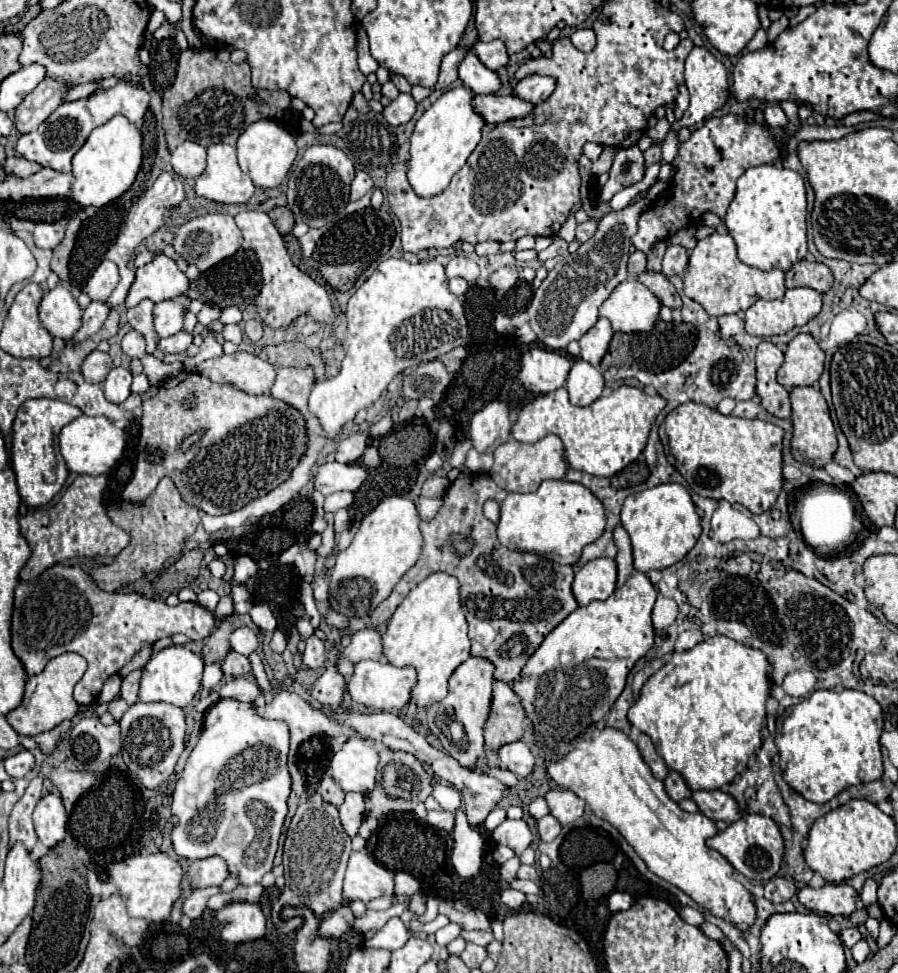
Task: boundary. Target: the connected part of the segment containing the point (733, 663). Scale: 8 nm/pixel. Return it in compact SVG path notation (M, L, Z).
M709 637L689 651L673 653L671 661L643 685L639 699L629 709L629 721L651 737L665 765L677 771L691 791L721 789L745 769L749 757L763 745L761 731L767 717L771 685L771 661L767 661L763 651L729 637Z

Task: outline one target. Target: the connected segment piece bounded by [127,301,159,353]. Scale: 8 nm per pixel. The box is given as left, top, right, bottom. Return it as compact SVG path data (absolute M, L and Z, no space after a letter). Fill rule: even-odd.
M141 301L137 307L127 311L129 325L147 339L147 353L153 353L159 343L159 335L153 329L153 305L153 301Z

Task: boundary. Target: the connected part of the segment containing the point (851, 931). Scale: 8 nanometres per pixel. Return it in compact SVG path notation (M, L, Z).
M847 927L847 929L843 929L843 931L839 933L839 939L841 939L841 943L843 943L845 947L853 947L853 945L861 939L861 933L859 933L859 929L855 929L855 927Z

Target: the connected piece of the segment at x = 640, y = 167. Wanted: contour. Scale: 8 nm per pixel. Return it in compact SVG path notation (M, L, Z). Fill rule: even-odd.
M637 145L619 149L609 171L609 181L601 189L601 199L609 201L617 191L639 183L643 175L645 175L645 161L641 149Z

